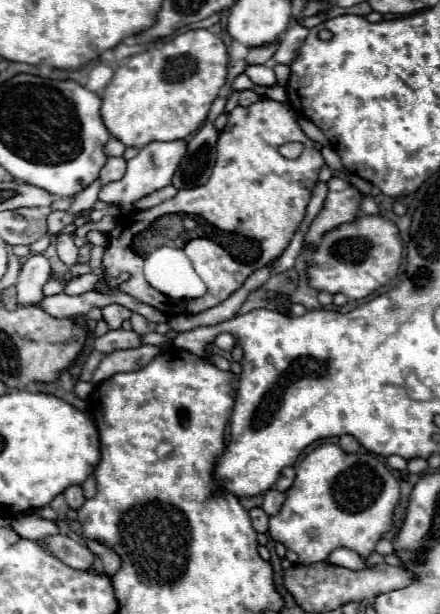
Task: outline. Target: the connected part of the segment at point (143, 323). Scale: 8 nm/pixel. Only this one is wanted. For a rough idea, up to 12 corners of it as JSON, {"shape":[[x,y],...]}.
{"shape":[[134,313],[130,325],[138,335],[154,331],[154,323]]}

